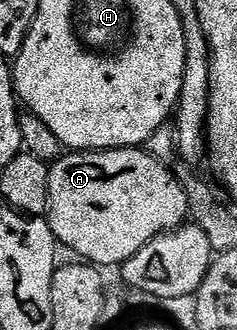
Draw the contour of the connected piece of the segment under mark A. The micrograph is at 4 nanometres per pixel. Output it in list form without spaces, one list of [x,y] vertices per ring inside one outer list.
[[[142,148],[133,149],[96,149],[94,151],[67,151],[62,157],[58,157],[56,161],[50,162],[49,165],[49,207],[45,214],[45,219],[51,224],[51,230],[55,236],[56,242],[60,246],[63,245],[67,249],[72,249],[76,253],[76,258],[82,259],[84,262],[90,263],[96,267],[104,267],[103,265],[122,266],[133,255],[137,255],[137,251],[141,251],[141,247],[145,247],[150,241],[159,236],[160,233],[167,233],[170,229],[178,229],[180,225],[188,220],[187,200],[185,199],[185,191],[181,187],[181,183],[177,183],[174,172],[168,166],[162,165],[157,158],[152,157],[150,153]]]

